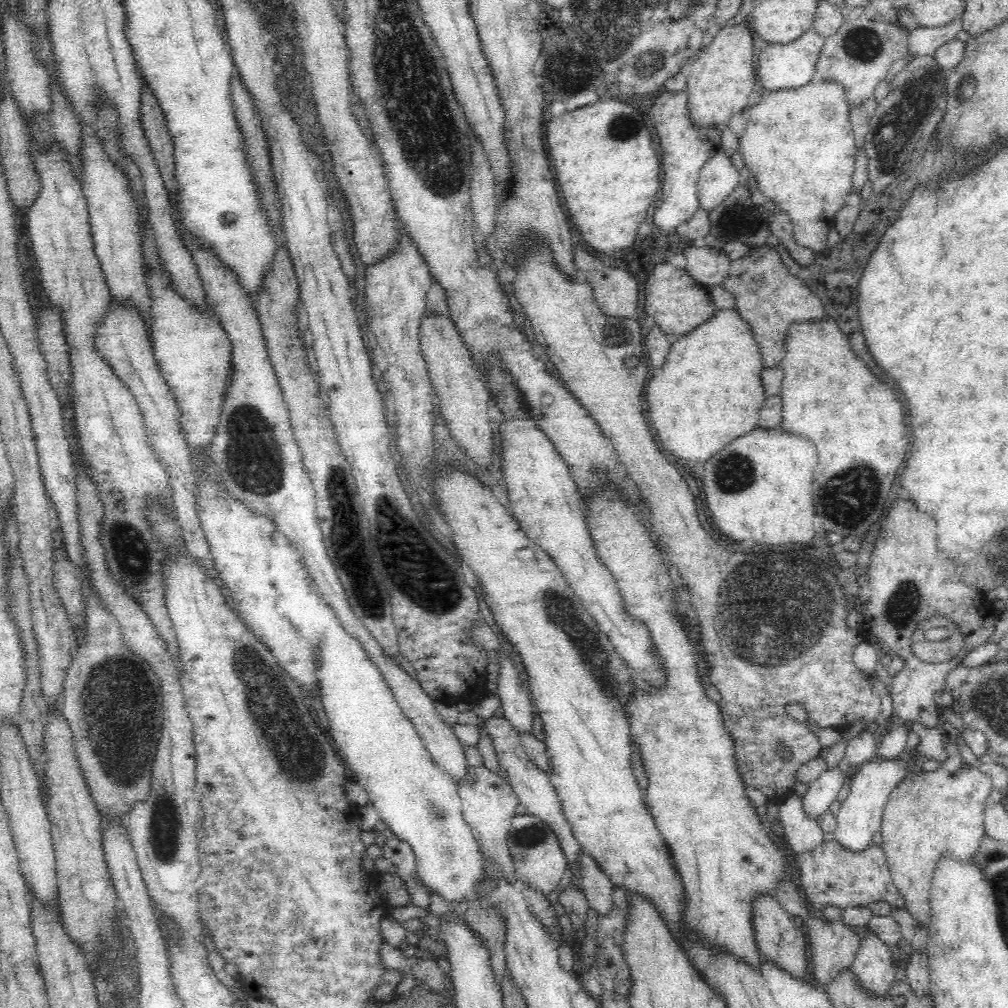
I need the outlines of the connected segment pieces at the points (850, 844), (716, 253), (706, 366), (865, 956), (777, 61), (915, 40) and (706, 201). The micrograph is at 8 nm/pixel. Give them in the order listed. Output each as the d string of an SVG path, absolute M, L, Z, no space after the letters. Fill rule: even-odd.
M912 750L902 752L900 756L885 760L869 760L859 764L850 775L851 790L848 798L842 802L840 808L835 812L836 828L833 830L834 839L840 842L840 845L854 851L855 853L867 848L871 843L872 836L880 831L881 820L886 803L894 787L906 777L908 766L921 768L924 772L932 772L940 766L940 761L934 760L926 755L916 755Z
M689 243L682 248L682 252L687 260L685 269L694 281L698 281L706 288L723 284L731 263L730 257L723 249L710 247L704 243Z
M736 308L722 309L693 331L674 337L664 364L654 372L646 386L646 401L650 422L670 457L678 463L706 462L743 434L757 427L762 402L767 397L760 374L764 370L762 353L750 325L740 317Z
M870 930L860 941L850 968L860 985L871 995L888 994L895 981L896 960L890 953L892 948Z
M812 28L790 44L763 45L758 56L758 70L756 72L759 85L763 89L776 91L794 89L808 84L813 78L825 42L824 36L818 35L816 30Z
M962 16L954 17L944 26L918 27L909 36L909 54L918 56L933 56L936 50L963 30Z
M722 147L705 162L698 178L699 207L710 212L737 188L740 174Z

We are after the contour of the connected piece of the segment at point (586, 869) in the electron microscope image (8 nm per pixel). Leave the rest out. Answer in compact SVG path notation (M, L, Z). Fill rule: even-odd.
M584 850L577 856L577 878L579 878L581 890L588 899L589 908L600 915L607 915L614 906L612 881L608 879L608 875L604 874L590 853Z

